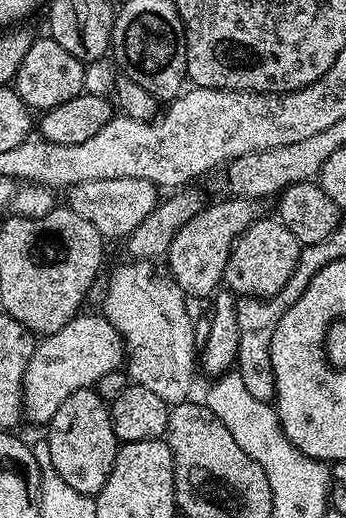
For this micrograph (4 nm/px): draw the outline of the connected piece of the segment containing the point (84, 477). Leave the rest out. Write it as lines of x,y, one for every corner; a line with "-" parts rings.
94,388
77,391
69,395
61,407
57,407
57,415
53,415
45,432
57,475
61,475
61,479
65,479
73,491
81,491
90,497
99,493
101,487
105,487
105,479
109,479
109,471
113,471
121,444
113,431
108,402
102,401

